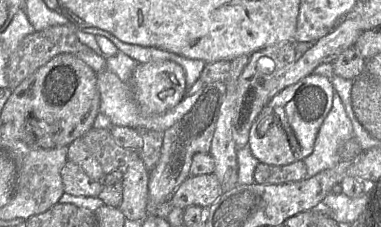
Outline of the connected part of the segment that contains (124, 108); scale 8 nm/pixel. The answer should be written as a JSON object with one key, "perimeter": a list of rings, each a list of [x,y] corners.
{"perimeter":[[[106,65],[105,71],[97,73],[96,78],[97,88],[100,93],[100,113],[110,119],[112,126],[150,129],[164,132],[192,108],[202,93],[202,89],[195,88],[195,93],[190,96],[184,96],[183,99],[174,106],[174,110],[167,110],[165,113],[149,115],[142,112],[137,100],[134,100],[128,87],[109,69],[109,65]]]}

